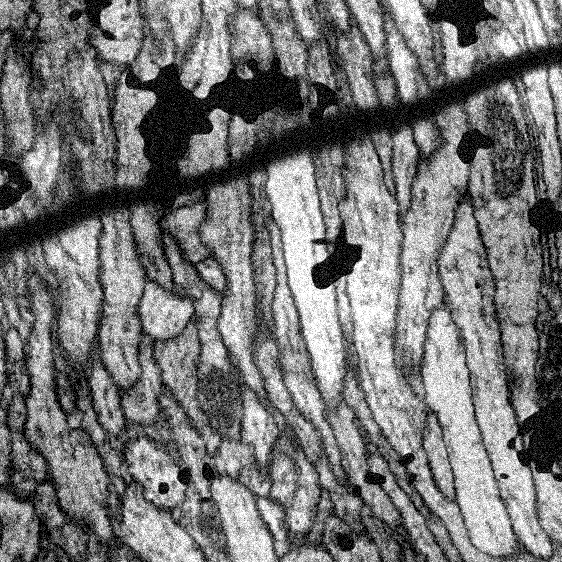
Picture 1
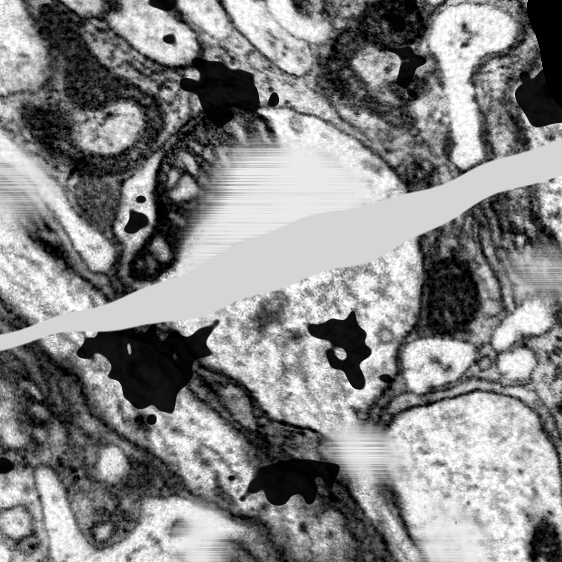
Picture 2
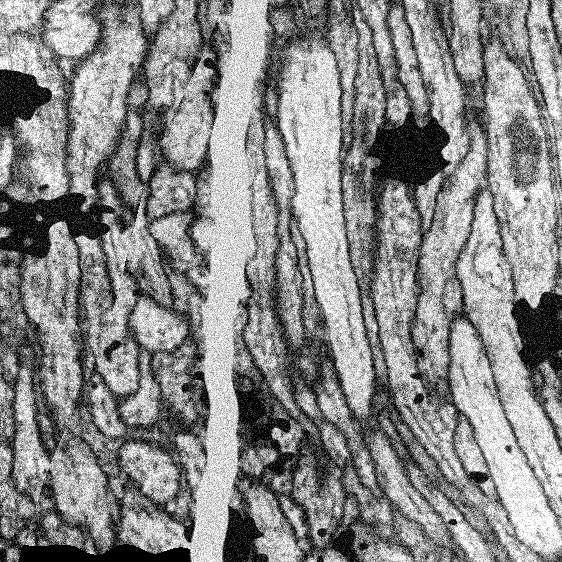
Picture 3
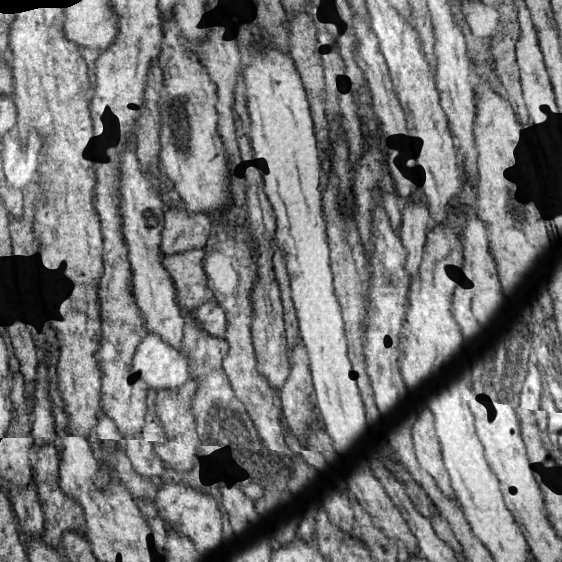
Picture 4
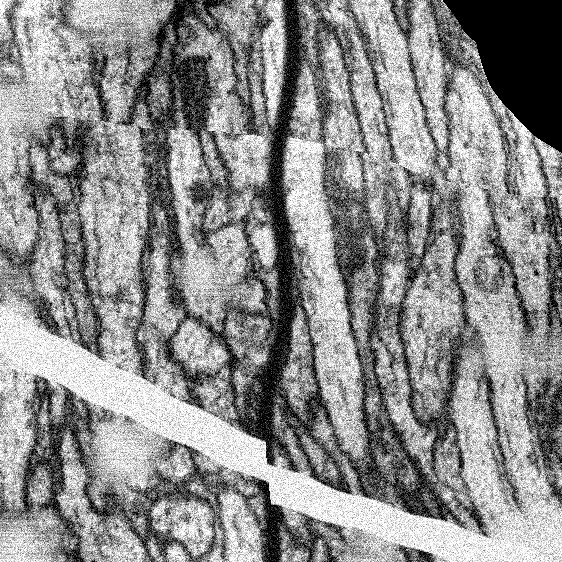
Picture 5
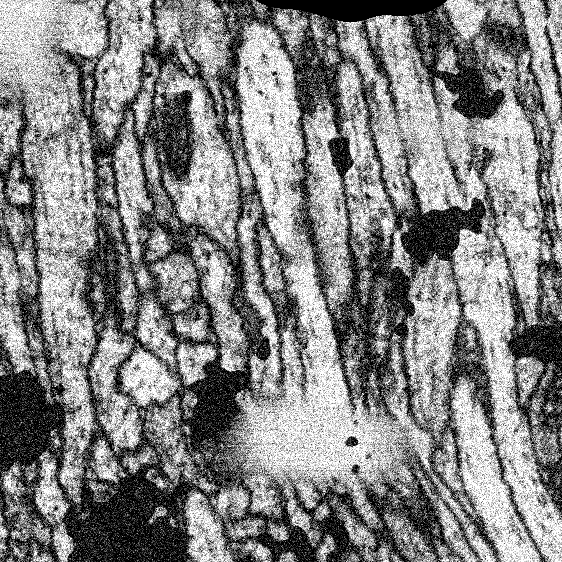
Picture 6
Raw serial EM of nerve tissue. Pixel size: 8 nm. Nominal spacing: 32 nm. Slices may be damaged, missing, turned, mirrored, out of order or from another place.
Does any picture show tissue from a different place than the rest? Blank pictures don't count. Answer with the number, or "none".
2

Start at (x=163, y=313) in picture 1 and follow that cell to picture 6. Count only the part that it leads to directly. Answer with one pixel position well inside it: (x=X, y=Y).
(x=149, y=380)

